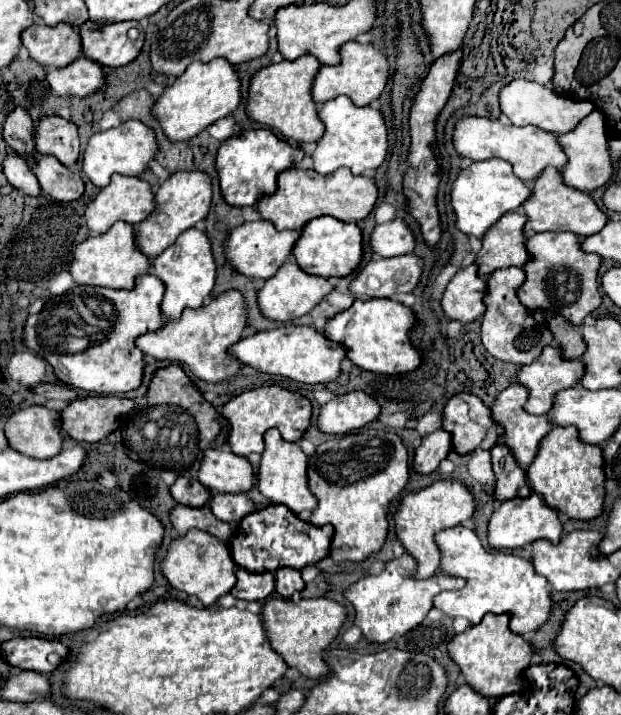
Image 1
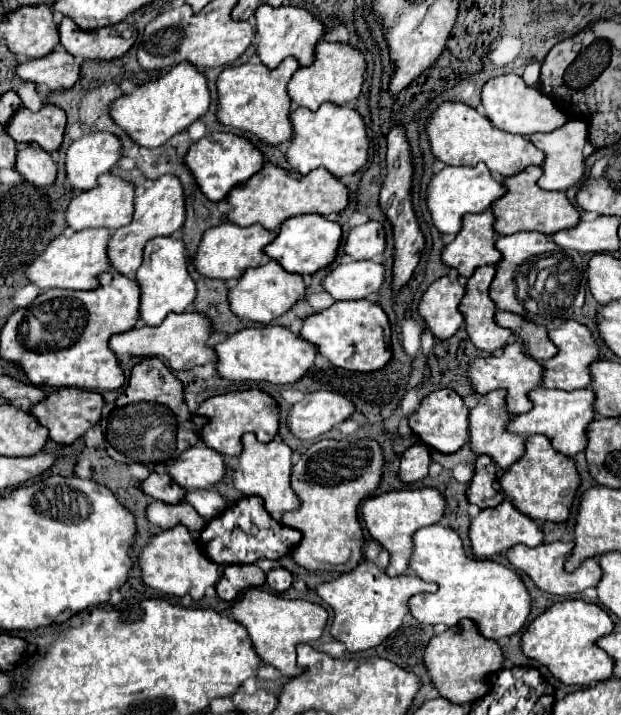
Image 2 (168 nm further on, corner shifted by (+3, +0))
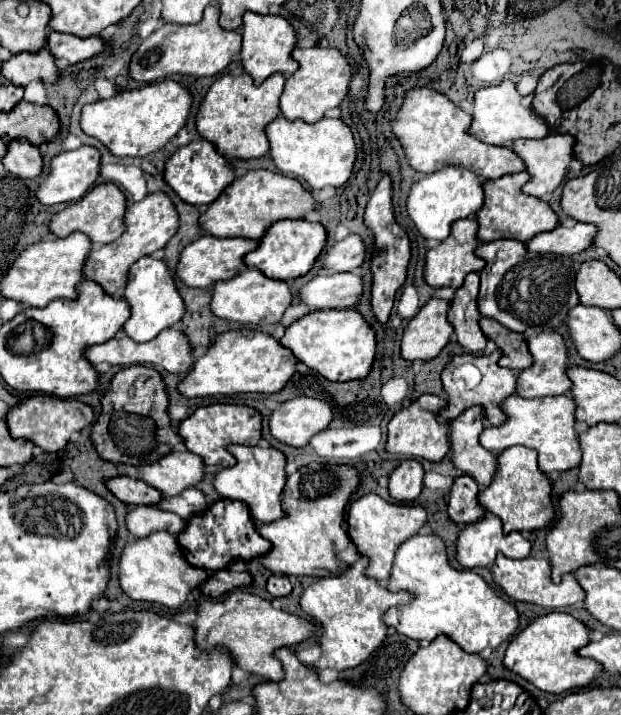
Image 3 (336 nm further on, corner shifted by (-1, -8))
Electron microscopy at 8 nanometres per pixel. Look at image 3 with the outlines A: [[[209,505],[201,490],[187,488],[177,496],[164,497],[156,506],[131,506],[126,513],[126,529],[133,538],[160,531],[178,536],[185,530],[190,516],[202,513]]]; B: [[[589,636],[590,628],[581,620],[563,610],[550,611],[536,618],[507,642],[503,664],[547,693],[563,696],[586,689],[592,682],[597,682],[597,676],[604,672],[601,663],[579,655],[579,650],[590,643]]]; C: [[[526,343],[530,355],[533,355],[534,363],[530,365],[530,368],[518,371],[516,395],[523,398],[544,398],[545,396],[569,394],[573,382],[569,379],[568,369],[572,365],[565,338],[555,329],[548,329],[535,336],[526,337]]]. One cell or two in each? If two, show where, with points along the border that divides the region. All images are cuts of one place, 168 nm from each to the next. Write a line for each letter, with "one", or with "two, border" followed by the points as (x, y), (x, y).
A: two, border (155, 506), (172, 511), (188, 520)
B: one
C: one

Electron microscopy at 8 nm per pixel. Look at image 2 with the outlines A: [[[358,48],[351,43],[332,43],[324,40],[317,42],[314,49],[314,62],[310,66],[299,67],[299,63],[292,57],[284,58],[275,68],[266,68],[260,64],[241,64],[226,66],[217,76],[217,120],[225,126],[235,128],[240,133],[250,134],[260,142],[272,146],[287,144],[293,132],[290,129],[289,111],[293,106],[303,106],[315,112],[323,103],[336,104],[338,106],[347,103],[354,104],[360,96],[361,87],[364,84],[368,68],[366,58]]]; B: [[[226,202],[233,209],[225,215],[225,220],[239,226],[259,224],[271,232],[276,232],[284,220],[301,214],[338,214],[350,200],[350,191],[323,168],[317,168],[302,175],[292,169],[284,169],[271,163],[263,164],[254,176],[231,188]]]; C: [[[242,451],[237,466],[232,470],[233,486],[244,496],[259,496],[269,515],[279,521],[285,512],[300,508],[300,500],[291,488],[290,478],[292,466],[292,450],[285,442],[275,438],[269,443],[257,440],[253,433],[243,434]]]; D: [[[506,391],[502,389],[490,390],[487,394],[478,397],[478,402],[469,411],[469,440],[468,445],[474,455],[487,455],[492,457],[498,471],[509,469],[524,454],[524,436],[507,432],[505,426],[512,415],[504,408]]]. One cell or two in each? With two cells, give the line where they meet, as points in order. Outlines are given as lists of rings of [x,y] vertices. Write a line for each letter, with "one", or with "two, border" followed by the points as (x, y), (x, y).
A: two, border (298, 66), (290, 76), (285, 87), (286, 93), (293, 105)
B: one
C: one
D: one

